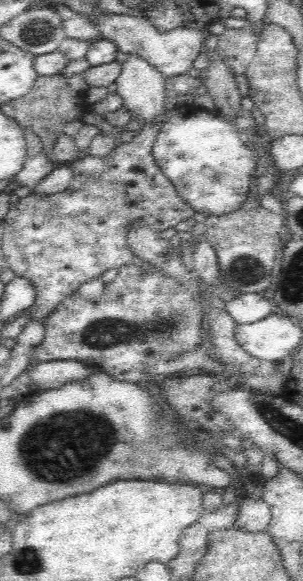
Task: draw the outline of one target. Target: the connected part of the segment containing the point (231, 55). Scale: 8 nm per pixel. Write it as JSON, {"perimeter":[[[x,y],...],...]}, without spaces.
{"perimeter":[[[248,26],[244,29],[227,29],[219,36],[218,46],[216,47],[216,52],[218,56],[230,66],[230,70],[235,73],[235,75],[240,75],[240,73],[245,73],[248,63],[252,61],[255,56],[255,51],[257,50],[258,35],[254,34],[252,27]]]}

